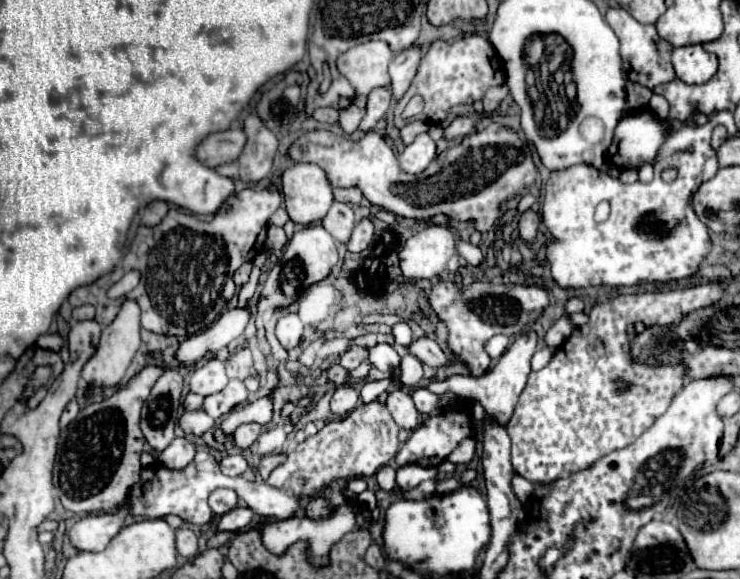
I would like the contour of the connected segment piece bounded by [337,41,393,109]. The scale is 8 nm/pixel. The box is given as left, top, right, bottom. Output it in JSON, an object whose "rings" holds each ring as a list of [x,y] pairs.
{"rings":[[[369,41],[363,45],[355,45],[345,51],[337,59],[339,73],[349,79],[355,89],[355,105],[365,107],[367,93],[375,87],[389,85],[387,67],[393,59],[393,53],[383,41]]]}

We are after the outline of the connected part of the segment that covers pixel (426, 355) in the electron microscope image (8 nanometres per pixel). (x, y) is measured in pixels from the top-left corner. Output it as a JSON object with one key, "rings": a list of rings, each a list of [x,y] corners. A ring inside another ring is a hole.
{"rings":[[[427,337],[413,339],[411,345],[409,345],[409,351],[411,351],[411,355],[415,355],[421,363],[427,363],[427,365],[431,365],[431,367],[441,367],[441,365],[445,365],[445,353],[443,353],[443,349],[441,349],[433,339],[427,339]]]}

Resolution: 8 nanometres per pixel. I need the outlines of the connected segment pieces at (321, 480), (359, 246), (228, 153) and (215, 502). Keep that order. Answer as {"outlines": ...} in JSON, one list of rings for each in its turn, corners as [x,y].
{"outlines":[[[[377,401],[361,405],[343,421],[331,421],[317,435],[297,443],[297,447],[287,453],[287,461],[273,469],[271,481],[281,481],[281,489],[289,493],[313,497],[337,477],[371,477],[399,451],[397,433],[399,427],[393,423],[385,405],[379,405]]],[[[365,217],[359,225],[355,225],[353,235],[351,235],[349,243],[347,243],[347,251],[361,253],[363,249],[367,249],[371,237],[373,237],[373,221],[369,217]]],[[[227,129],[203,139],[195,151],[195,157],[207,167],[217,167],[237,159],[243,145],[245,133],[241,129]]],[[[215,489],[209,495],[209,507],[217,515],[223,515],[223,513],[231,511],[235,505],[237,505],[237,493],[233,489]]]]}

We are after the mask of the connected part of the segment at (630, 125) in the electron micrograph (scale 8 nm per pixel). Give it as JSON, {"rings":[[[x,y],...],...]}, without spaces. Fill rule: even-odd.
{"rings":[[[637,111],[619,121],[615,139],[609,147],[609,159],[613,165],[641,167],[647,161],[655,161],[655,155],[665,141],[665,125],[651,111]]]}

